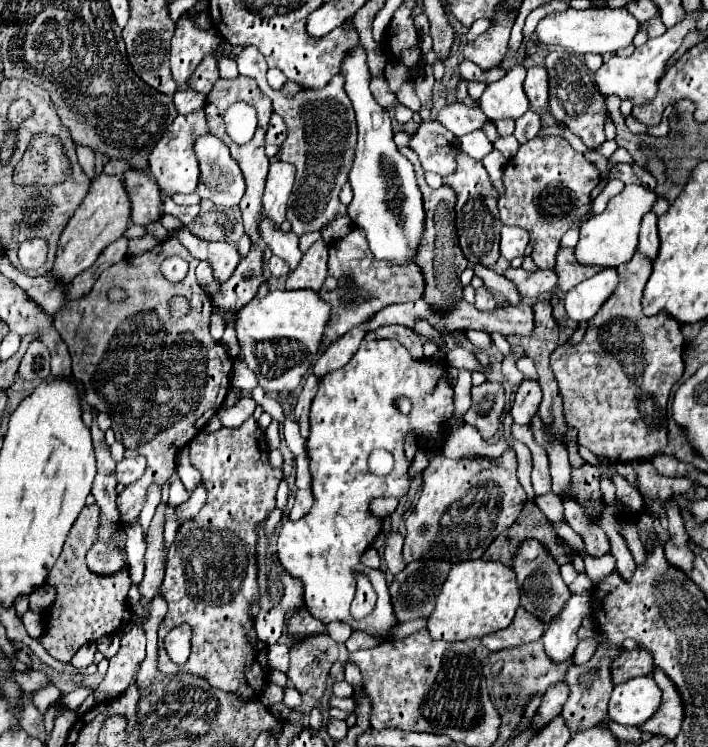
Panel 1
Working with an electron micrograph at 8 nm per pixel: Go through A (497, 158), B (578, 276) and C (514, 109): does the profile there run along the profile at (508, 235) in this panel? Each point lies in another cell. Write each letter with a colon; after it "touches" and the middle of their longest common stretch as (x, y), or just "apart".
A: apart
B: apart
C: apart

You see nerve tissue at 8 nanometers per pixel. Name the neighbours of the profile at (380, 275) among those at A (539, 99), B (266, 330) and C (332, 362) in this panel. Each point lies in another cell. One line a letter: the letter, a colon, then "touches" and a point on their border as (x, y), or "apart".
A: apart
B: touches (329, 316)
C: touches (348, 330)

